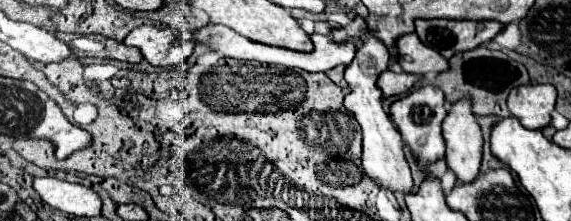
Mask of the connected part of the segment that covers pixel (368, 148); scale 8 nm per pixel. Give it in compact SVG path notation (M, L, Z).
M353 19L351 25L333 29L331 35L335 41L343 41L343 39L347 39L347 35L359 35L359 31L363 31L363 35L367 35L367 43L363 43L363 47L359 47L359 55L355 55L353 63L347 65L347 69L345 69L345 81L349 83L349 89L351 89L351 93L345 97L345 109L351 115L355 115L355 119L363 131L363 169L375 183L383 185L385 189L409 193L413 187L413 179L411 179L407 159L403 155L403 139L401 139L397 127L393 125L393 121L389 119L389 115L383 111L381 95L379 95L379 89L375 87L377 77L387 69L387 63L389 63L387 49L383 49L383 43L379 43L379 39L375 39L367 31L365 19Z

